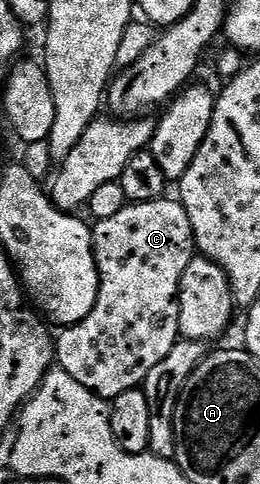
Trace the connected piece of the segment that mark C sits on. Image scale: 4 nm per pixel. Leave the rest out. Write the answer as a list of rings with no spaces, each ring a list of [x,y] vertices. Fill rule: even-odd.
[[[171,197],[148,203],[128,202],[121,213],[94,224],[93,242],[95,264],[99,270],[97,301],[89,317],[58,332],[55,358],[61,370],[69,373],[73,381],[81,381],[85,389],[110,401],[146,383],[149,373],[157,369],[157,365],[169,357],[169,349],[180,342],[179,286],[185,269],[189,269],[192,259],[196,258],[197,248],[193,225],[189,225],[189,213],[185,213],[182,203]]]

